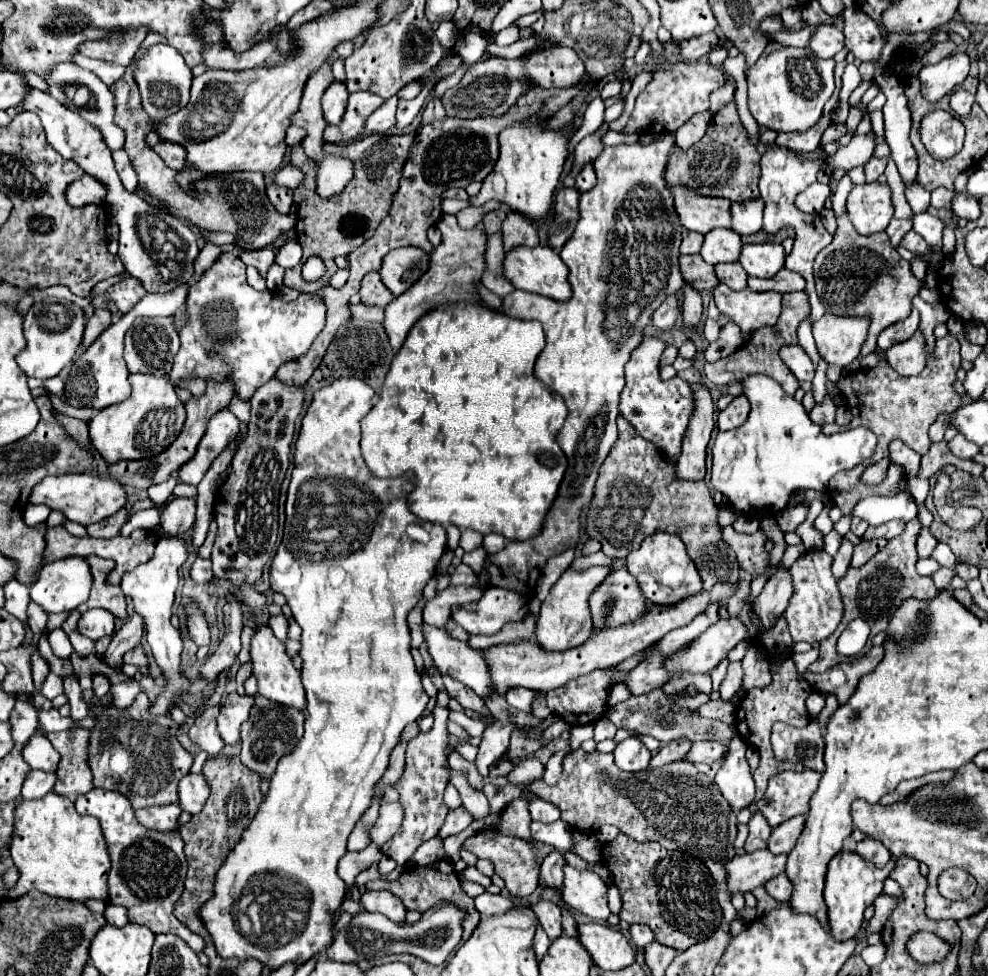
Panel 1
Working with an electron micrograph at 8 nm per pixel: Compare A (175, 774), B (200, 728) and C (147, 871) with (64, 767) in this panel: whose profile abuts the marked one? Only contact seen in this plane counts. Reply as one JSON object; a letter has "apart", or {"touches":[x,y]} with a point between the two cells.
{"A":{"touches":[87,761]},"B":"apart","C":{"touches":[82,794]}}

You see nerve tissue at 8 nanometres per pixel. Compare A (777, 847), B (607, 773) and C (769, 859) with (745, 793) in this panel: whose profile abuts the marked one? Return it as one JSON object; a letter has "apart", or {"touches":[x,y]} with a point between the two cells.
{"A":"apart","B":{"touches":[723,795]},"C":"apart"}

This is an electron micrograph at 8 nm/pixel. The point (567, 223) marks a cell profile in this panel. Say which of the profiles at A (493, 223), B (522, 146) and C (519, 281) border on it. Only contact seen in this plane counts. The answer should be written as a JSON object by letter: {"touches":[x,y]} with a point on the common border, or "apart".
{"A":"apart","B":{"touches":[551,207]},"C":{"touches":[552,248]}}

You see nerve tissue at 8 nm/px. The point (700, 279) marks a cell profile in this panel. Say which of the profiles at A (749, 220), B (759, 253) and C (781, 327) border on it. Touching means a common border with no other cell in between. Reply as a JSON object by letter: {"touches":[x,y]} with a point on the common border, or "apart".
{"A":"apart","B":"apart","C":"apart"}

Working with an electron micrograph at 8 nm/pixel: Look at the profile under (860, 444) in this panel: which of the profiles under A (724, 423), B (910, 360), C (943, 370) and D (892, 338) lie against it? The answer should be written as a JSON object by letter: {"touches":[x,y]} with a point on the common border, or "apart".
{"A":{"touches":[746,418]},"B":"apart","C":{"touches":[876,442]},"D":"apart"}

